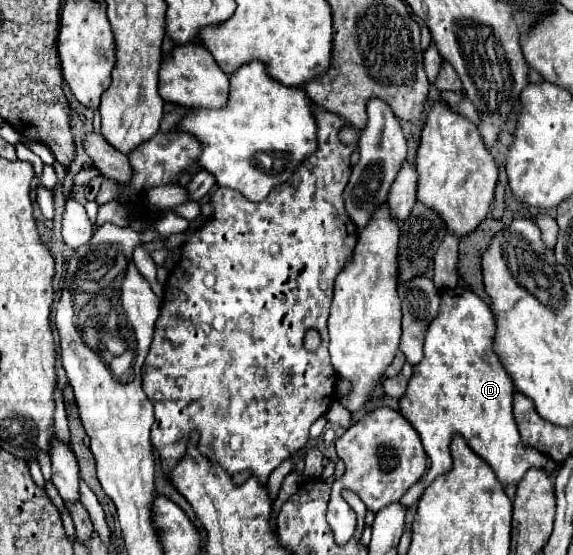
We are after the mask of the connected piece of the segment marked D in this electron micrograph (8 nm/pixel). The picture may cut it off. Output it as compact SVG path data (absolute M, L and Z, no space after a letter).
M459 287L441 293L441 307L439 307L437 319L429 325L429 331L425 333L425 345L423 345L425 355L423 355L421 363L413 367L413 377L407 383L405 395L399 399L399 413L419 433L425 453L431 459L431 469L423 477L423 483L416 483L401 497L403 507L407 507L407 509L413 507L415 501L419 501L423 495L427 485L437 475L447 473L451 469L449 443L455 433L461 433L467 439L469 447L493 467L497 479L503 485L519 483L529 467L545 469L547 473L553 471L553 461L547 455L543 455L537 449L525 447L521 443L521 437L519 437L519 431L517 431L517 425L513 419L513 409L511 409L515 387L513 387L511 377L505 375L507 371L499 363L497 355L493 353L493 335L495 335L493 313L475 293L471 293L469 289L459 289Z

